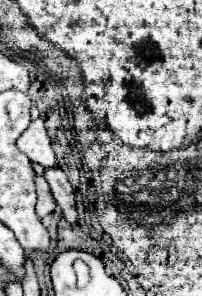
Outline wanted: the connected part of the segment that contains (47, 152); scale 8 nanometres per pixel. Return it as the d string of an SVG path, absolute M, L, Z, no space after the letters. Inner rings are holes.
M35 119L29 123L25 133L17 139L17 149L25 153L33 163L39 163L45 167L57 165L55 153L51 149L51 139L45 131L43 119Z

